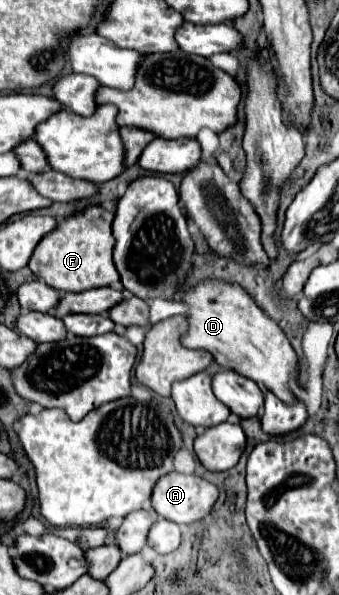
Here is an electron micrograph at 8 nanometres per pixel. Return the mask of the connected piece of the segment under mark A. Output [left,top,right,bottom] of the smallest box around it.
[152,471,218,525]

